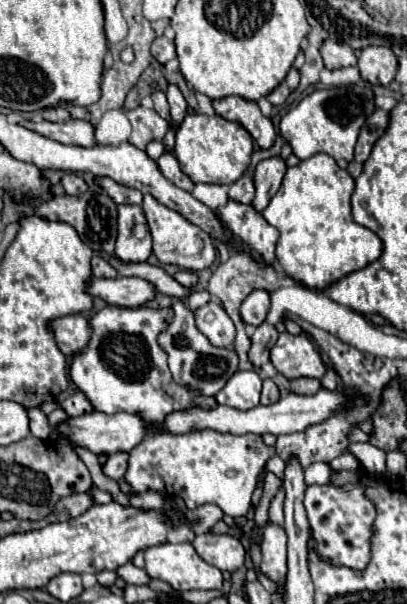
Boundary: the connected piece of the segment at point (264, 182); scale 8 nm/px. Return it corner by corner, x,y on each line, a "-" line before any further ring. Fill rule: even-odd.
270,157
270,159
264,159
258,163
258,167
254,171
256,197
252,201
256,211
264,211
270,197
278,191
282,177
286,175
286,169
288,167
286,167
286,161
282,157

